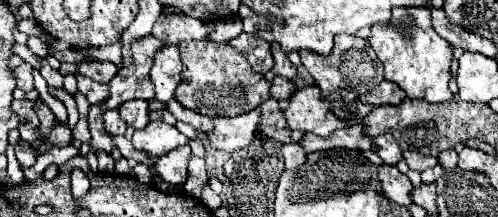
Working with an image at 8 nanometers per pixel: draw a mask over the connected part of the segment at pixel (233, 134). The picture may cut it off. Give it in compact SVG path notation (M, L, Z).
M260 108L234 118L214 118L214 132L208 136L212 148L234 152L250 146L258 136L260 118Z

